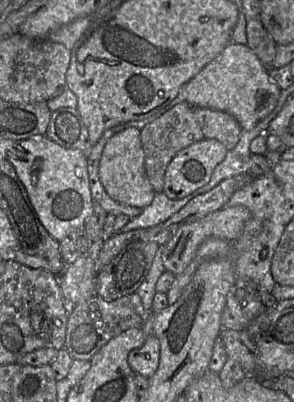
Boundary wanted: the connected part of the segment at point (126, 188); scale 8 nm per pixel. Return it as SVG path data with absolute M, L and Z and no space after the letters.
M135 127L124 129L107 141L101 155L98 174L107 194L118 203L143 209L154 199L155 191L145 172L140 130Z

